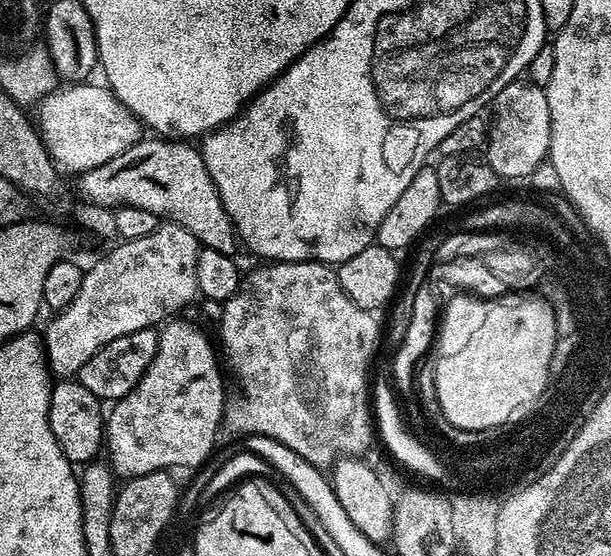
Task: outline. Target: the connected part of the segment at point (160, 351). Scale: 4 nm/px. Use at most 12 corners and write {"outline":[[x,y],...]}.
{"outline":[[167,321],[105,419],[122,480],[211,459],[224,382],[192,322]]}

